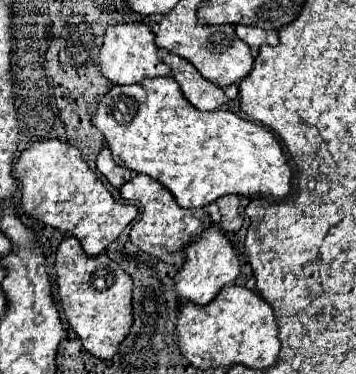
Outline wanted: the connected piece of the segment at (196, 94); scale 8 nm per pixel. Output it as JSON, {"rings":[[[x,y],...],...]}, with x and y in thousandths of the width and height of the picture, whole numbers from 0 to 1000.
{"rings":[[[469,134],[447,139],[463,171],[480,176],[480,198],[508,230],[520,262],[553,289],[553,294],[626,294],[638,289],[643,262],[632,257],[626,235],[610,225],[593,225],[581,209],[570,209],[531,160],[480,144]]]}

